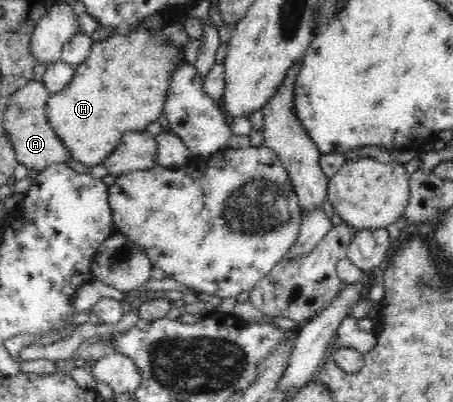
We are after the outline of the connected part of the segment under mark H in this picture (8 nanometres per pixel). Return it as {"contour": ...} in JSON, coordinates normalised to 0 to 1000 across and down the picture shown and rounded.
{"contour":[[[307,67],[285,80],[249,80],[227,85],[205,104],[196,139],[168,167],[152,214],[113,231],[104,254],[104,296],[155,376],[155,400],[181,403],[194,415],[223,410],[256,373],[278,328],[320,326],[329,308],[342,303],[360,284],[377,184],[386,179],[391,154],[406,144],[406,122],[360,95],[349,72]]]}

